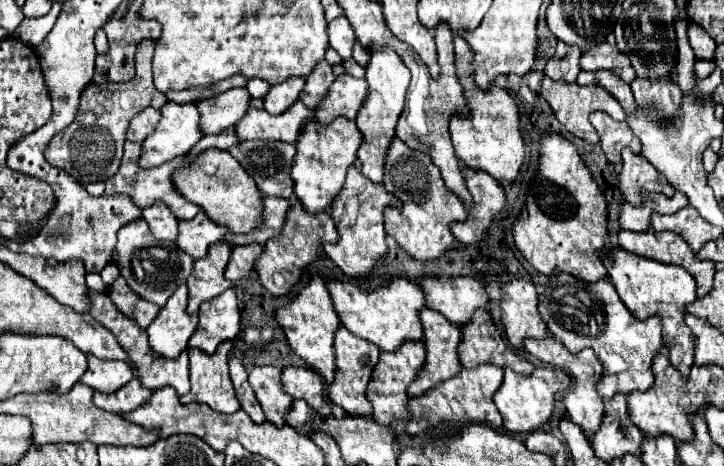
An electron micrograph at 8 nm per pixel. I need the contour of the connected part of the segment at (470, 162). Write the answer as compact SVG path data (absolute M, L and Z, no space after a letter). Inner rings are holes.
M455 36L453 40L455 40L457 74L463 82L465 98L471 108L471 116L467 120L453 120L453 124L457 126L449 126L457 158L471 170L487 172L497 182L511 184L517 180L521 166L523 166L523 158L525 158L525 144L523 144L523 136L519 130L519 108L515 100L509 96L509 92L499 86L493 86L489 92L483 92L477 88L475 78L473 78L475 76L475 70L473 70L475 52L461 36Z

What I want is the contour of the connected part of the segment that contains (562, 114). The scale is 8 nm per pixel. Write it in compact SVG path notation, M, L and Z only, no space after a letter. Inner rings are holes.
M543 78L543 86L541 86L541 96L549 102L549 106L553 108L557 120L577 138L589 142L589 144L597 144L599 142L599 134L597 130L591 126L589 122L589 114L595 110L607 112L611 118L615 120L625 120L625 112L621 108L621 104L603 88L599 86L579 86L579 84L567 84L567 82L555 82L551 78Z

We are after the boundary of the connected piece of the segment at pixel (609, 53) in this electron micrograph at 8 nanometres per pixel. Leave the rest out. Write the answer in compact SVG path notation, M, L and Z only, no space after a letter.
M607 42L587 50L581 56L581 70L585 70L585 72L609 70L609 72L615 72L627 84L631 84L635 80L635 70L631 68L629 58L625 58L625 54L621 54L615 46L607 44Z

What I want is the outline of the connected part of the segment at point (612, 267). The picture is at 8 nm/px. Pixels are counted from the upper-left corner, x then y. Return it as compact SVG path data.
M619 246L611 248L611 256L603 258L603 264L609 272L609 278L621 298L621 302L627 306L627 310L637 318L637 320L647 320L651 316L659 316L663 326L665 326L665 346L669 350L669 360L671 364L687 376L689 370L693 368L693 350L695 350L695 338L689 326L685 326L685 308L687 304L697 300L697 286L691 274L685 268L671 266L671 264L661 264L649 258L641 258L637 254L629 254Z

